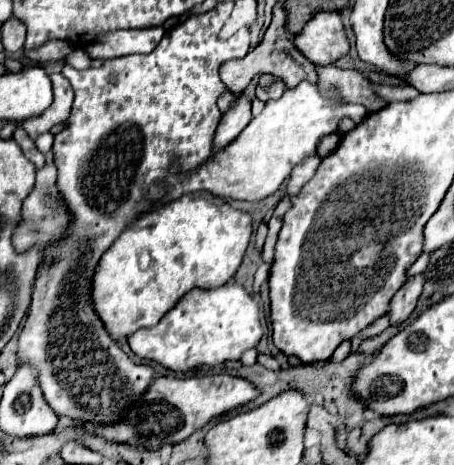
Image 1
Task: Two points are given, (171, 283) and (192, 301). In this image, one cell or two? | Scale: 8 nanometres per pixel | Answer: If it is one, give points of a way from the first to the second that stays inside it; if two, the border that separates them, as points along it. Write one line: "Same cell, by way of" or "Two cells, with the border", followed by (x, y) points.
Two cells, with the border (126, 340), (131, 334), (134, 334), (141, 328), (156, 326), (159, 320), (187, 292), (195, 288), (219, 288), (219, 286), (228, 284), (233, 280)

